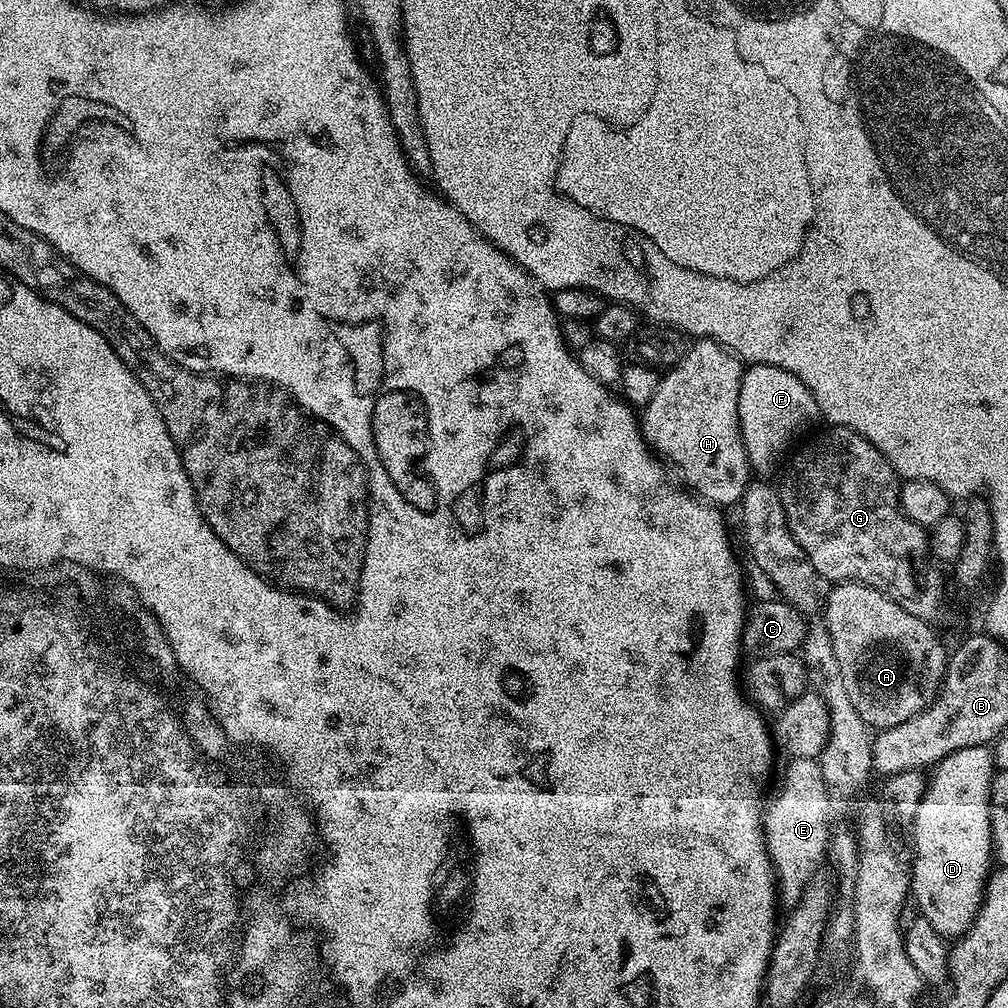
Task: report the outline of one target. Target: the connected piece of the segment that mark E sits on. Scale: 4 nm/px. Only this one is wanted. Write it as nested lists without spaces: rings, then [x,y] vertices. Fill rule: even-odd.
[[[795,758],[789,759],[787,761],[789,764],[784,768],[784,777],[780,780],[780,785],[776,788],[776,793],[769,795],[766,800],[766,807],[762,813],[762,823],[764,826],[764,841],[768,847],[768,857],[772,860],[772,870],[776,874],[776,879],[778,881],[778,896],[781,901],[784,900],[788,903],[788,906],[795,906],[798,901],[800,901],[800,895],[806,890],[806,886],[812,879],[817,875],[816,872],[820,868],[820,863],[825,863],[826,853],[828,850],[828,845],[830,843],[830,827],[828,828],[828,823],[832,820],[832,804],[834,808],[833,797],[828,795],[826,790],[826,781],[822,779],[822,770],[820,769],[819,759],[815,760],[797,760]]]

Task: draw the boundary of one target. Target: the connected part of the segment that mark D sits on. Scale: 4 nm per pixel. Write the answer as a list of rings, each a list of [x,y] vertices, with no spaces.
[[[966,746],[966,750],[954,750],[954,754],[950,754],[946,758],[942,758],[940,763],[935,765],[931,769],[930,779],[927,781],[924,789],[924,797],[922,802],[916,808],[915,816],[911,817],[910,824],[912,824],[912,864],[910,863],[910,896],[920,909],[918,909],[919,915],[926,918],[926,922],[930,922],[930,926],[934,926],[934,930],[938,930],[938,934],[945,938],[959,938],[964,935],[967,928],[974,922],[976,912],[980,909],[980,903],[984,897],[984,885],[988,883],[988,877],[994,868],[994,853],[992,850],[992,827],[990,826],[990,794],[992,793],[992,778],[994,775],[994,752],[991,747],[988,746]]]

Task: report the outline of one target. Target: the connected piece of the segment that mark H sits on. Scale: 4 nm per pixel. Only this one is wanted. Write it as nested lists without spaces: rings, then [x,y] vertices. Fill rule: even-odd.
[[[701,337],[689,343],[688,353],[661,375],[658,390],[642,408],[644,441],[684,475],[683,483],[705,504],[739,505],[750,483],[738,410],[744,370],[736,353],[720,341]]]

